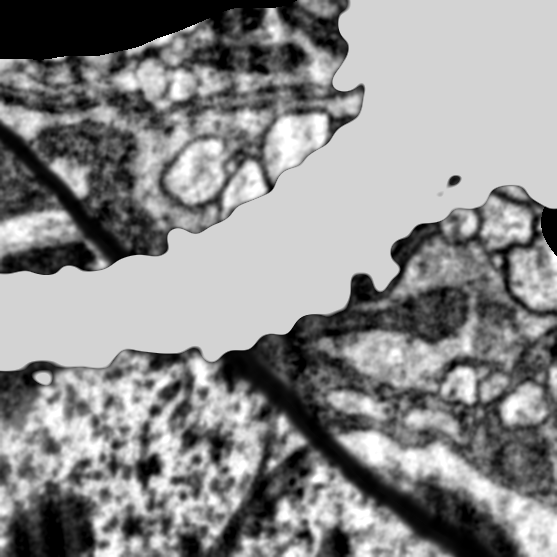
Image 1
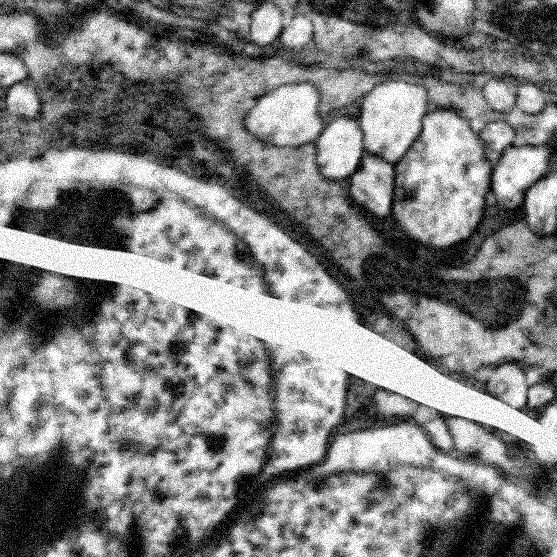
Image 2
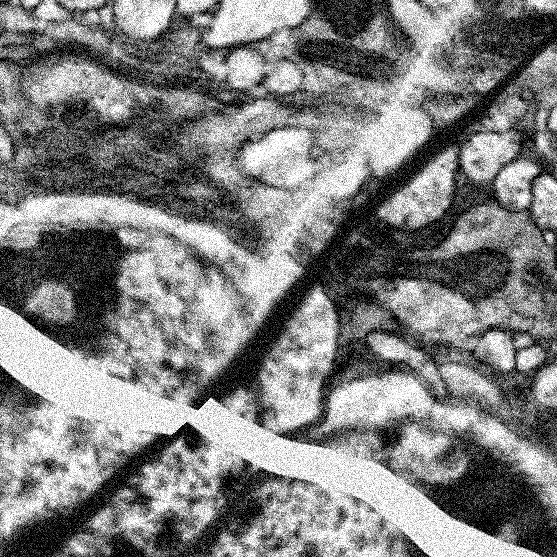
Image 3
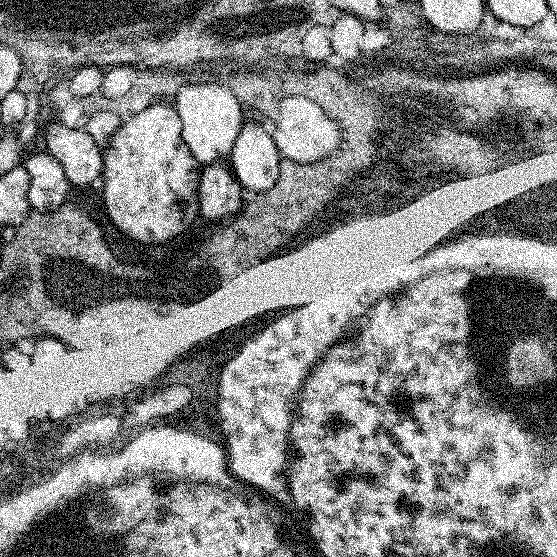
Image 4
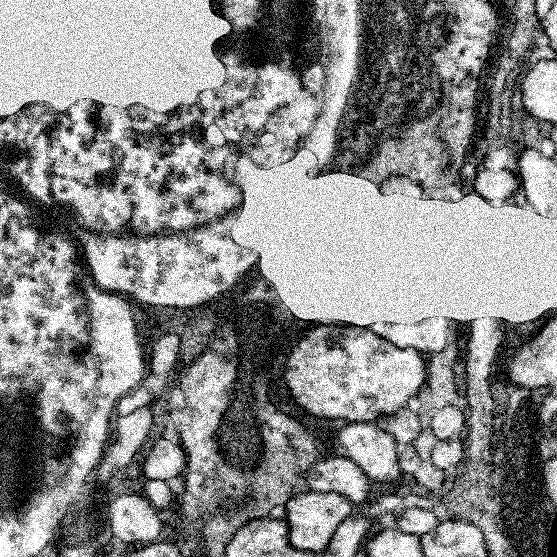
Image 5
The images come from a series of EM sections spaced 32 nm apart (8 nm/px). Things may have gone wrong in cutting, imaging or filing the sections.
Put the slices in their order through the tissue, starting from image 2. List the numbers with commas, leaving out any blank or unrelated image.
2, 5, 3, 4, 1

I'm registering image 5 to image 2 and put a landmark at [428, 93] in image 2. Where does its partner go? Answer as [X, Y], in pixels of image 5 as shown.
[437, 352]

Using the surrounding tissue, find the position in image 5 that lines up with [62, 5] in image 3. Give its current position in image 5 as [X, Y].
[551, 10]

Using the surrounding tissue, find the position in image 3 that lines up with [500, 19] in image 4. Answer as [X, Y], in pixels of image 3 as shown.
[97, 7]

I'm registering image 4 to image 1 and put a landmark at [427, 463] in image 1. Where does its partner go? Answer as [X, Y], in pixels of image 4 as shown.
[95, 470]

